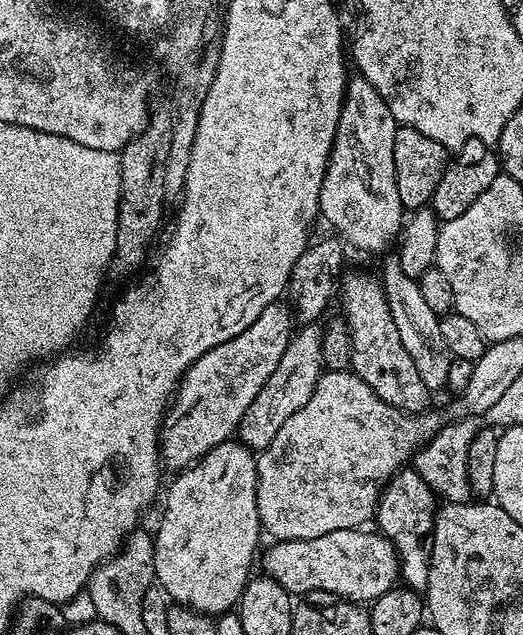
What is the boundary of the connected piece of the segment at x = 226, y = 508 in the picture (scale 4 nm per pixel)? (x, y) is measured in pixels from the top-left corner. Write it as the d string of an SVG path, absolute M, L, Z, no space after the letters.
M236 439L225 440L203 454L190 468L180 469L174 476L177 477L165 496L161 525L155 531L153 541L156 583L174 605L193 608L216 618L222 612L238 607L243 590L251 579L249 567L255 564L257 543L263 540L257 509L257 456L252 448Z

